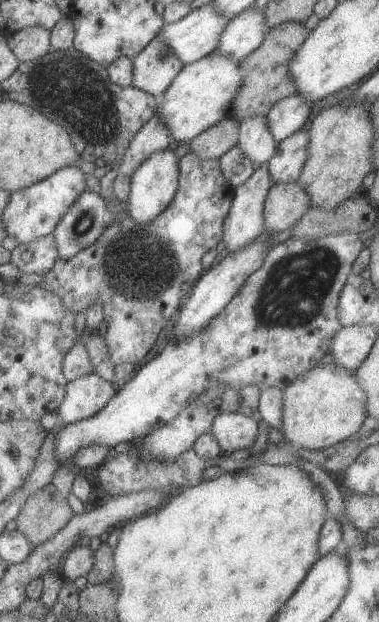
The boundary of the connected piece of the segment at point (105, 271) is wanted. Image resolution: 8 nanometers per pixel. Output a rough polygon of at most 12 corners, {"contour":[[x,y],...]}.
{"contour":[[180,158],[179,192],[128,207],[42,287],[104,308],[113,362],[139,364],[224,240],[220,159]]}

